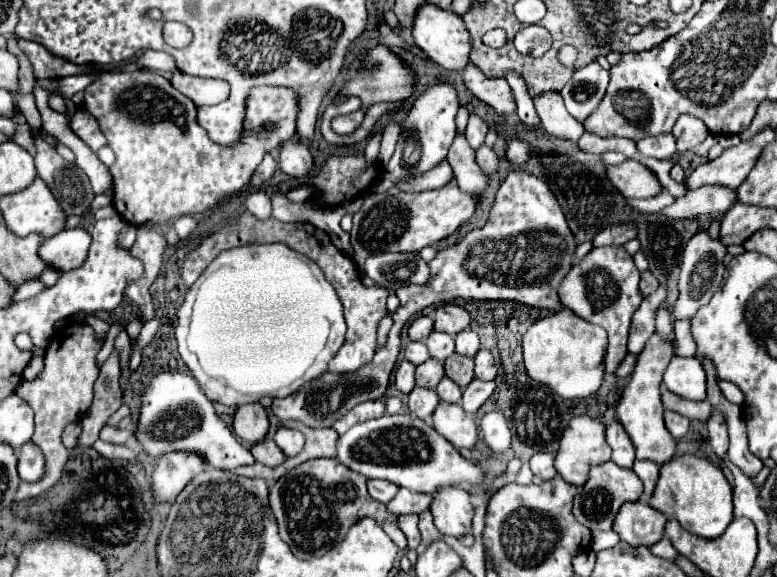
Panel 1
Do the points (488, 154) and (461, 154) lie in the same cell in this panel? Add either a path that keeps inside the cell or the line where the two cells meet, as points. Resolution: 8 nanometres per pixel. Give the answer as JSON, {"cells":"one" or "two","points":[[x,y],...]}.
{"cells":"two","points":[[475,150],[476,161],[478,162],[478,165],[480,165],[480,169],[482,169],[482,171],[490,178]]}

